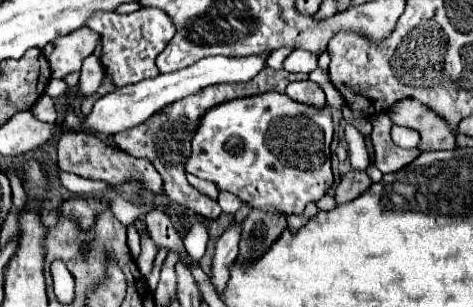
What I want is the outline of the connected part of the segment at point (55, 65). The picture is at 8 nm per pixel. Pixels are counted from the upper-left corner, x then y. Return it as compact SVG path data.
M80 27L62 39L54 39L54 49L48 55L50 71L54 79L64 79L68 73L80 71L82 61L94 53L100 35L90 27Z

